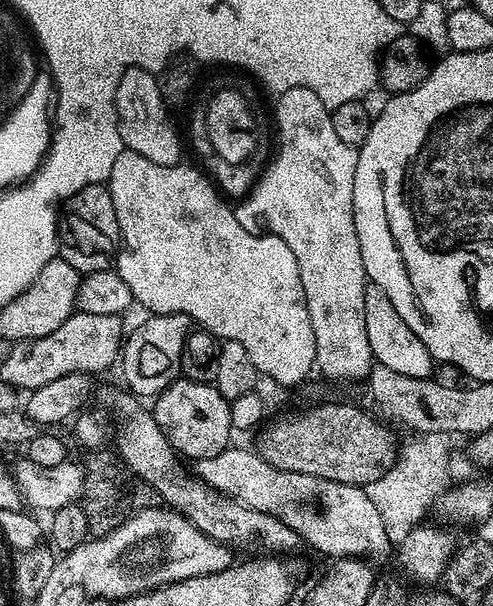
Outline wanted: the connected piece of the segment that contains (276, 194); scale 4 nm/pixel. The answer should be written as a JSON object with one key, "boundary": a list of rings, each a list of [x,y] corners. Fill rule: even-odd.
{"boundary":[[[294,87],[282,92],[278,99],[279,104],[275,107],[275,119],[279,122],[279,156],[272,161],[271,168],[268,171],[266,168],[260,174],[251,194],[238,204],[237,214],[243,221],[247,221],[247,218],[260,219],[267,226],[264,228],[270,234],[276,235],[281,241],[285,241],[285,245],[289,245],[293,257],[297,257],[297,273],[301,273],[301,289],[305,293],[305,301],[309,309],[309,321],[313,321],[315,366],[318,374],[323,374],[327,379],[344,379],[347,383],[355,383],[358,379],[360,382],[366,380],[367,376],[371,374],[373,360],[369,349],[369,336],[365,333],[365,293],[369,286],[369,280],[365,273],[365,265],[361,261],[361,245],[357,241],[357,229],[353,221],[353,173],[357,169],[359,153],[356,148],[345,145],[345,141],[341,141],[341,137],[337,137],[337,132],[333,129],[331,111],[321,101],[321,97],[317,97],[317,93],[313,93],[313,89]]]}

